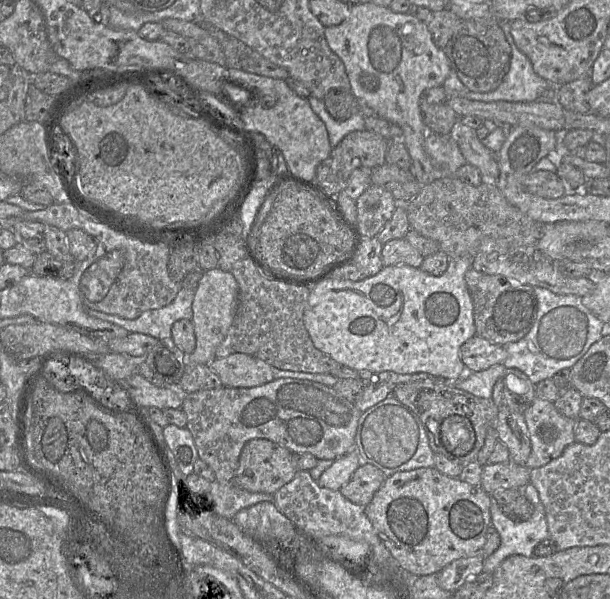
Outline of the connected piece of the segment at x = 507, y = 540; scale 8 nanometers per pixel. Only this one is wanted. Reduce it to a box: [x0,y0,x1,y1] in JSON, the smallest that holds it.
[483,483,549,573]

